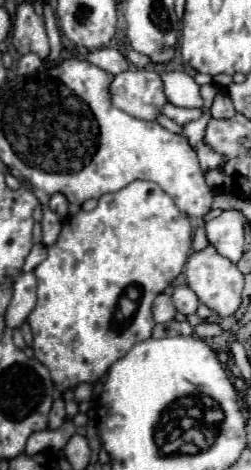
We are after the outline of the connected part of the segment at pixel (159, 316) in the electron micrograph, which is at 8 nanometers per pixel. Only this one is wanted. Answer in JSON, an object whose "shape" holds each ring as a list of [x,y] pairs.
{"shape":[[[159,294],[153,304],[153,318],[155,322],[169,322],[175,318],[175,306],[169,294]]]}

